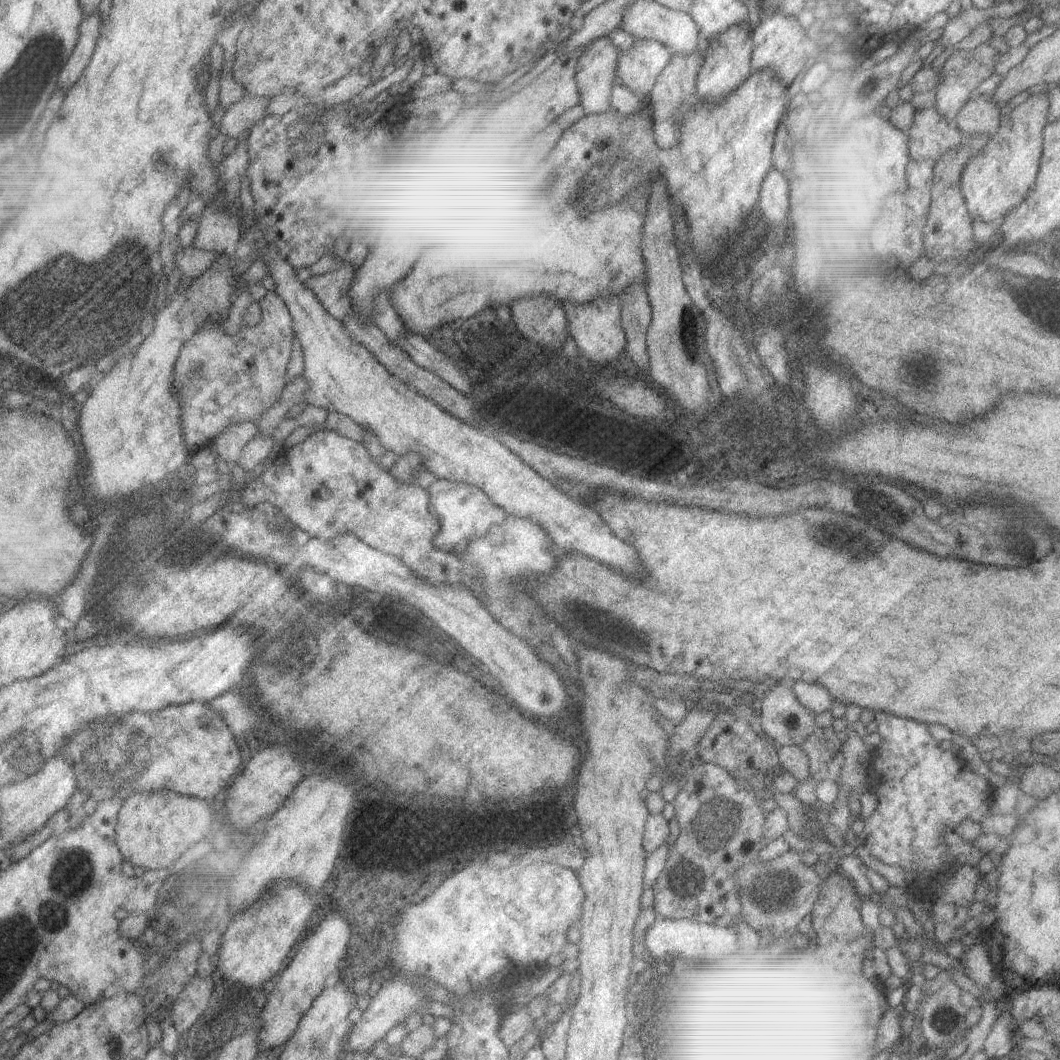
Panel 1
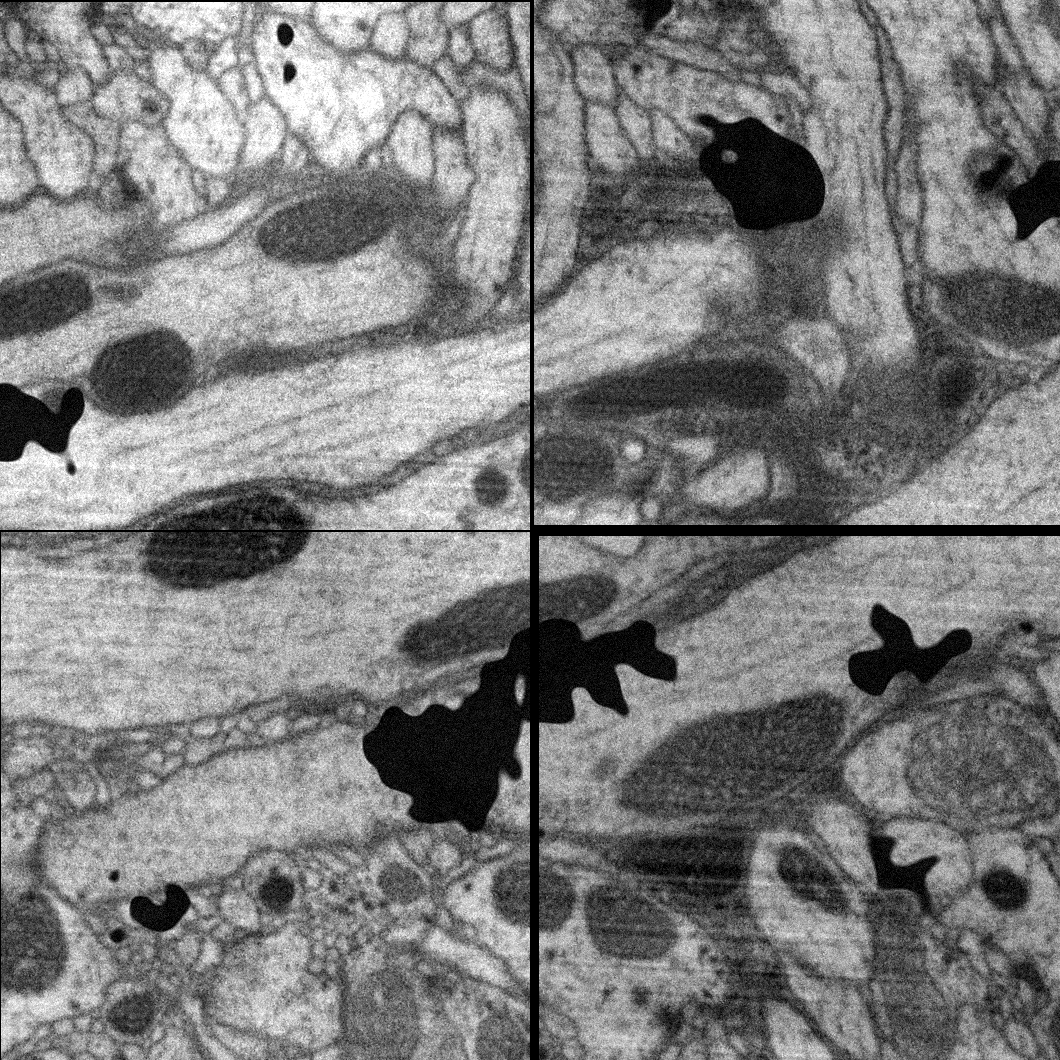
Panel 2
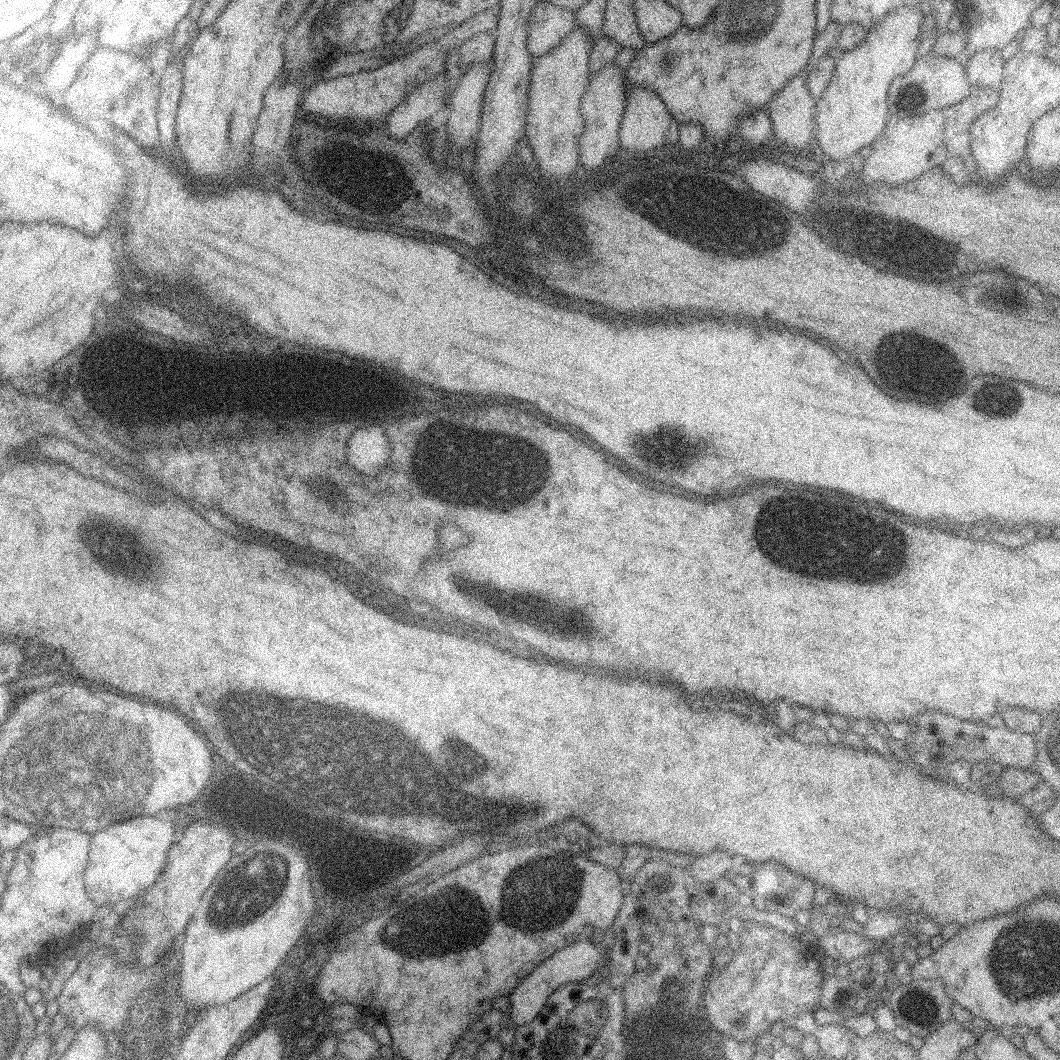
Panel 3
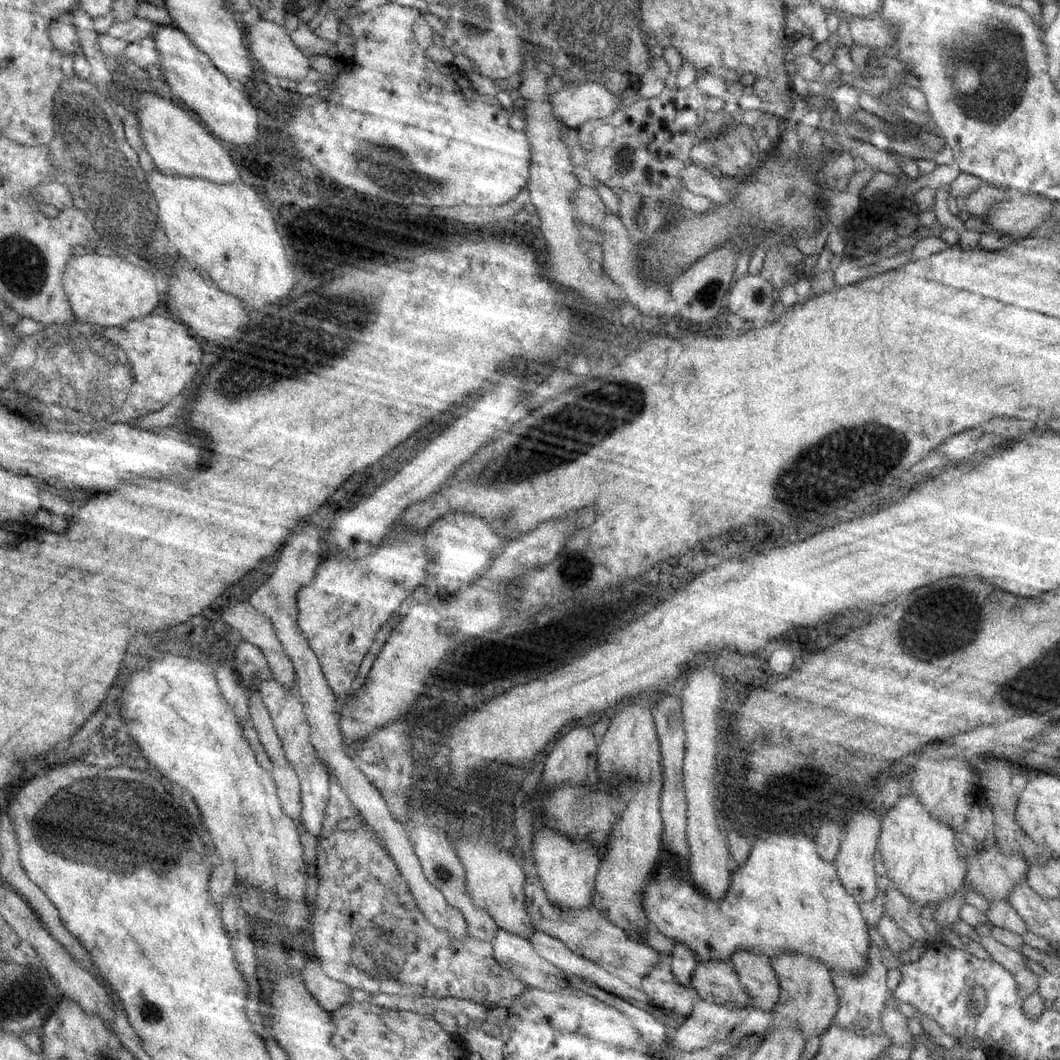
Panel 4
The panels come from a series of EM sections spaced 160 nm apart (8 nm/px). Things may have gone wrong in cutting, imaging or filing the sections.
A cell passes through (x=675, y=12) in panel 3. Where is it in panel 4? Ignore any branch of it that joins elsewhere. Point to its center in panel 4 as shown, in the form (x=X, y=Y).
(x=758, y=974)

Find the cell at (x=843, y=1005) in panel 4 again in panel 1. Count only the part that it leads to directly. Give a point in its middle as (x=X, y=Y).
(x=779, y=44)

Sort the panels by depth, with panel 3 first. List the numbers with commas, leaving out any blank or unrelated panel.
3, 2, 4, 1

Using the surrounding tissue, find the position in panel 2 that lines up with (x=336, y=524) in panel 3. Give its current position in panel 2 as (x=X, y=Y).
(x=726, y=519)

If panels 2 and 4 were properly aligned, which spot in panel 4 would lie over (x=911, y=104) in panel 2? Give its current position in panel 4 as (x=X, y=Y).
(x=228, y=1008)

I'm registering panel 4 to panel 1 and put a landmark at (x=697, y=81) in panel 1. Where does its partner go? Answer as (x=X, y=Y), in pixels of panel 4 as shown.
(x=771, y=945)

